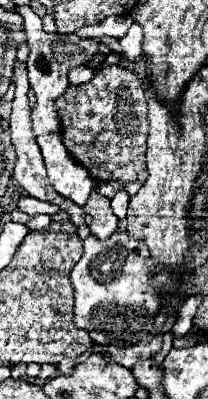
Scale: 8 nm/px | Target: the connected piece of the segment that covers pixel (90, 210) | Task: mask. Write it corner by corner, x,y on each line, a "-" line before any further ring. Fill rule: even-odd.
93,191
83,209
85,209
85,215
87,215
87,227
99,239
109,239
117,231
119,219
113,215
107,197

